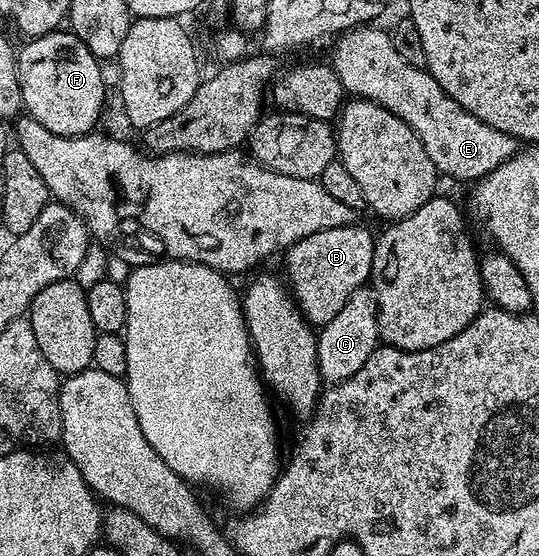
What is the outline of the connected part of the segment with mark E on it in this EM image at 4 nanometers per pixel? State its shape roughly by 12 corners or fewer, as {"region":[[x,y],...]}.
{"region":[[390,32],[334,38],[344,90],[397,115],[436,174],[478,182],[519,152],[469,115]]}

